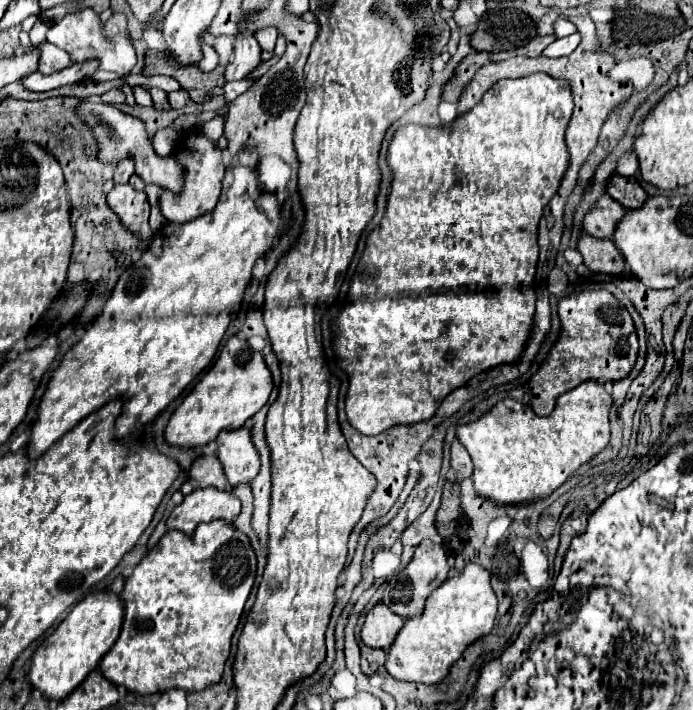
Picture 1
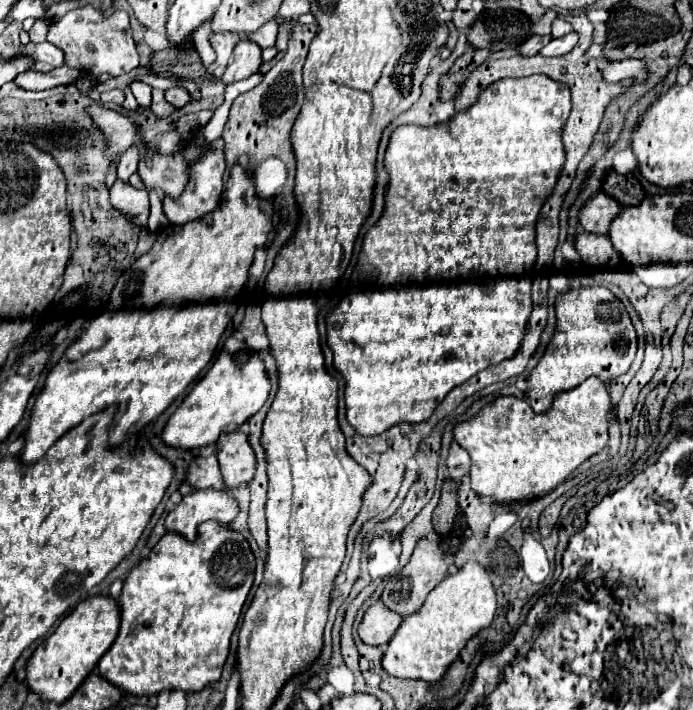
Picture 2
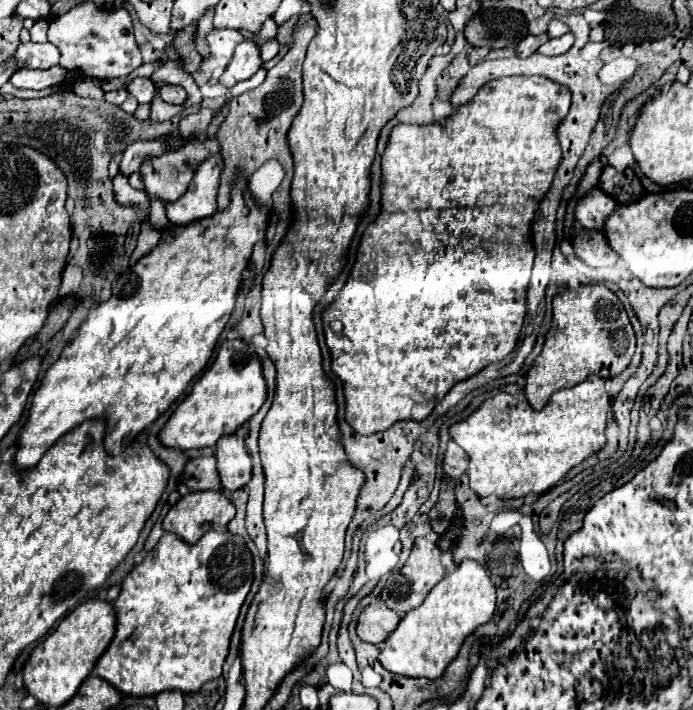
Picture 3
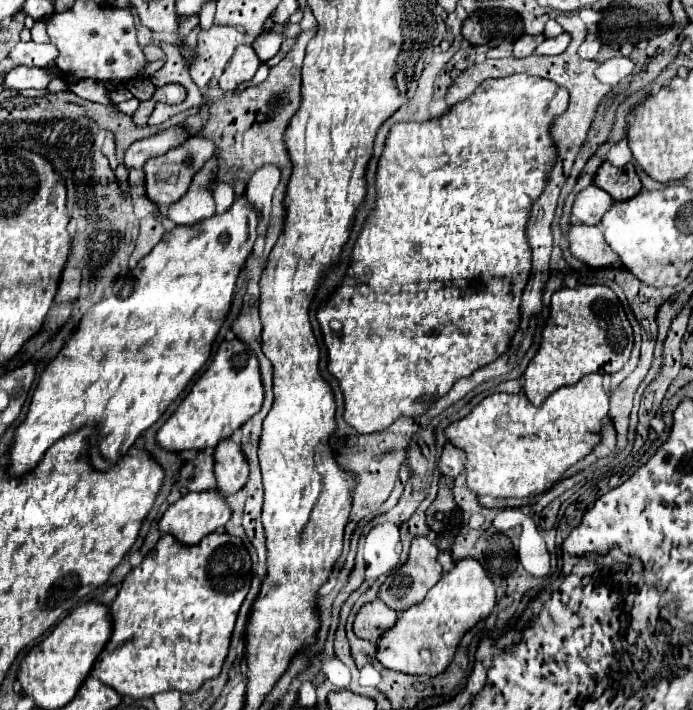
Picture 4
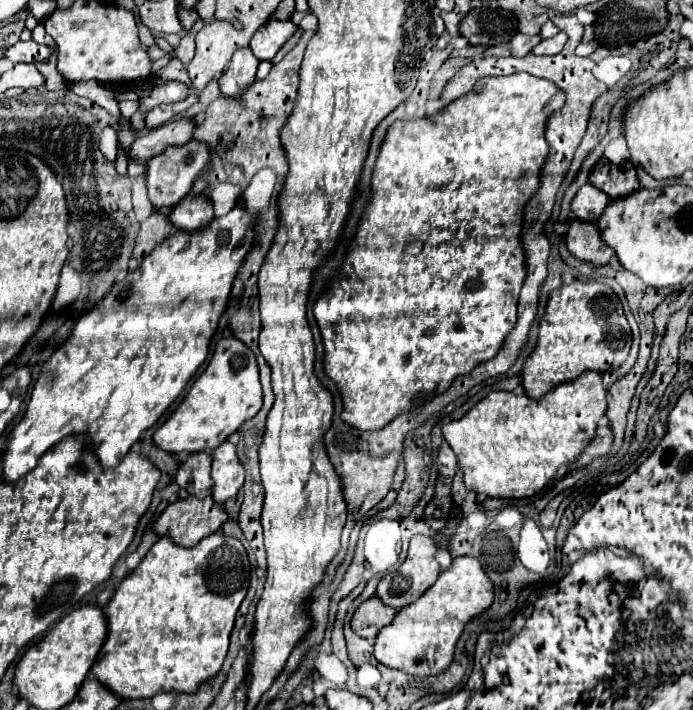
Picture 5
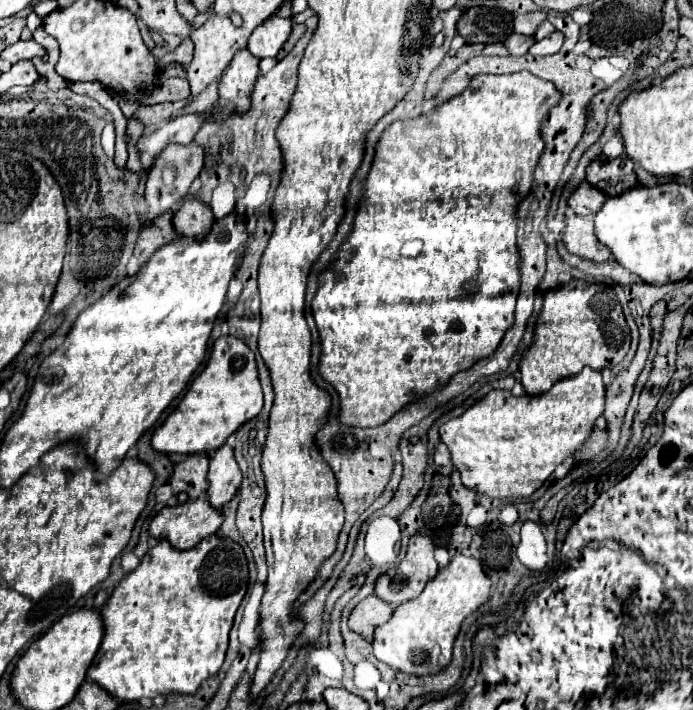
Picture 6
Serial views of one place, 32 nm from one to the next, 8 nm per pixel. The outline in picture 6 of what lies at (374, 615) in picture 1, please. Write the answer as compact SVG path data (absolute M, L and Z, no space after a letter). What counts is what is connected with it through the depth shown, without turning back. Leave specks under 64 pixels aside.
M372 594L354 606L354 610L348 616L348 626L352 632L370 640L376 624L384 624L388 616L392 616L392 608L376 594Z

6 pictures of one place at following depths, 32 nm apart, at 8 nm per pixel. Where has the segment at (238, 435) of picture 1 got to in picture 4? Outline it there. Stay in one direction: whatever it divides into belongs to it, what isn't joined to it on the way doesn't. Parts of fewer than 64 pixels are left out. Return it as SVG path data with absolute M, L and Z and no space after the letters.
M230 438L218 444L218 452L214 450L214 458L216 454L218 460L214 460L214 478L218 484L218 494L220 498L228 498L246 484L248 464L244 460L244 454L240 452L240 444Z

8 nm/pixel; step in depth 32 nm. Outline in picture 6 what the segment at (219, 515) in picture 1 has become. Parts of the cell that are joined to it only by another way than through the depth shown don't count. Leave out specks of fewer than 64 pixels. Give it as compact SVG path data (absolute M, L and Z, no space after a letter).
M208 498L188 500L178 506L164 506L150 522L152 540L168 540L176 550L190 550L202 538L212 536L220 528L220 510L208 504Z

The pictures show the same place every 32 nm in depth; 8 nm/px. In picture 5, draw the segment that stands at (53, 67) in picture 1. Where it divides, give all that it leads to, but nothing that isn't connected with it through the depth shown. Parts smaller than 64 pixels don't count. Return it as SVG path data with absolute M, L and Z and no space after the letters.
M28 40L28 42L16 42L14 46L10 46L6 52L4 52L4 58L8 58L12 64L18 64L18 62L46 62L52 54L52 48L48 46L42 46L42 44L36 44L34 40Z

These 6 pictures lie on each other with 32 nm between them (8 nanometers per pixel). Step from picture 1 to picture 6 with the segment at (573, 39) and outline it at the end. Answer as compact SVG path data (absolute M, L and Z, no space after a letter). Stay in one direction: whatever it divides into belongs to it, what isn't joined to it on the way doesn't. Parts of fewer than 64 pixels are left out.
M552 32L548 38L540 40L540 42L534 42L532 48L528 50L532 56L548 56L548 54L556 54L562 46L564 38L560 32Z

